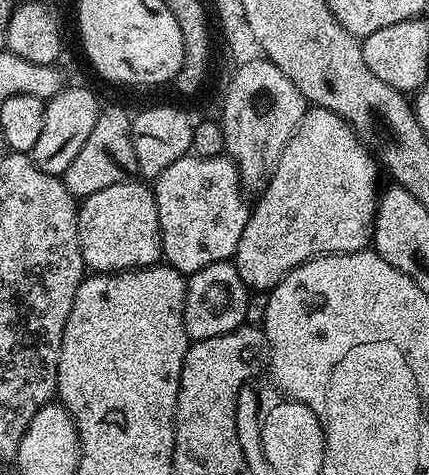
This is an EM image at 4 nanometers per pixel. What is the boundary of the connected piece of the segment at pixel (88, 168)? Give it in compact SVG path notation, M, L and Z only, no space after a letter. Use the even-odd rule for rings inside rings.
M119 104L113 105L112 108L104 107L100 111L97 126L93 126L93 134L89 134L85 146L81 146L77 158L73 158L69 170L65 170L61 177L71 196L92 196L97 194L97 190L105 190L105 186L123 184L138 173L137 154L133 150L131 137L132 119L132 113L127 113Z

